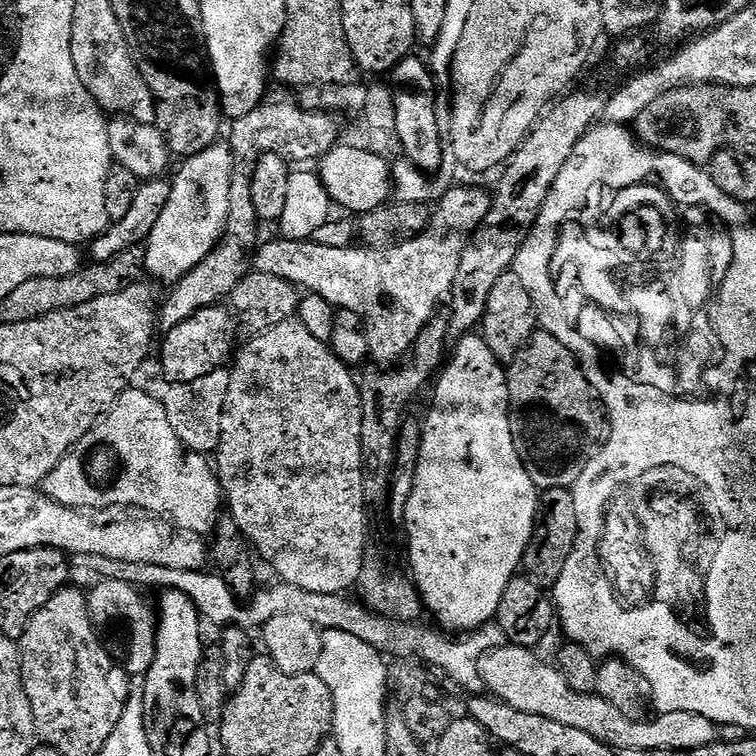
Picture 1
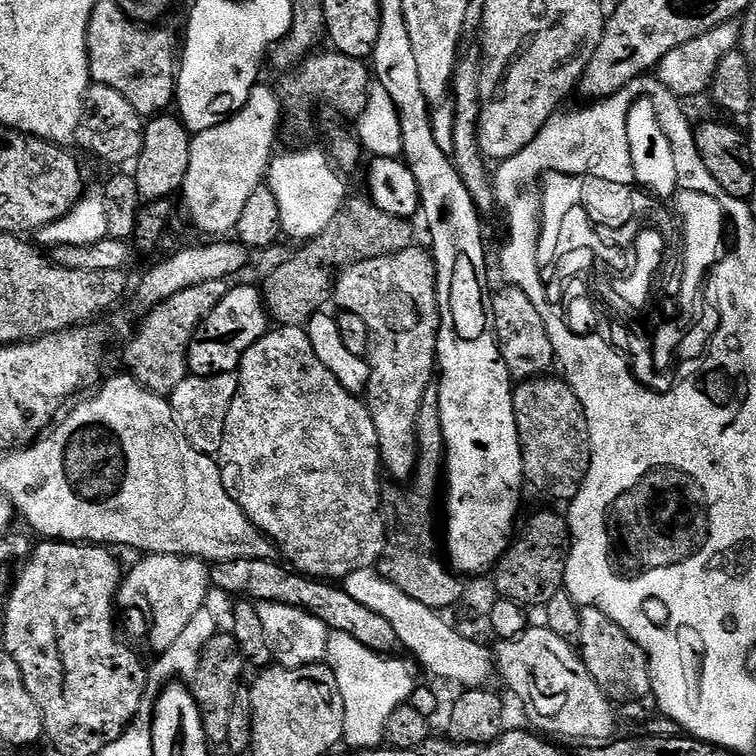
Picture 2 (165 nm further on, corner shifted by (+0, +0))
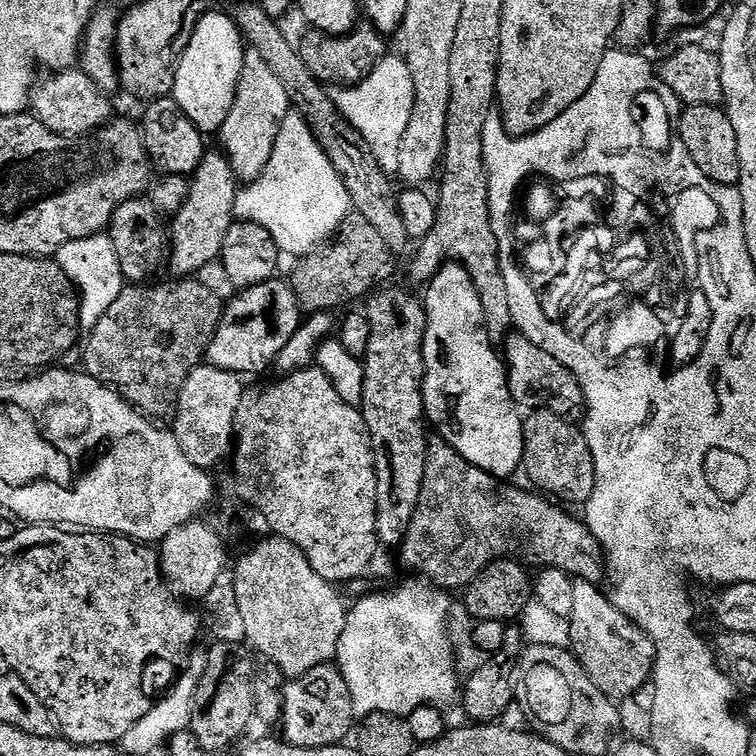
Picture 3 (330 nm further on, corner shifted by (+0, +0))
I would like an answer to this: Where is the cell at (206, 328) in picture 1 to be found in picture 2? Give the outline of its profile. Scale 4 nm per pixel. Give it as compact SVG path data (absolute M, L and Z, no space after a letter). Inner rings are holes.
M248 284L229 287L228 293L210 310L210 314L198 327L188 346L188 370L193 376L217 376L223 372L235 373L240 367L242 358L258 338L270 331L270 317L264 306L264 294L259 287L251 288Z

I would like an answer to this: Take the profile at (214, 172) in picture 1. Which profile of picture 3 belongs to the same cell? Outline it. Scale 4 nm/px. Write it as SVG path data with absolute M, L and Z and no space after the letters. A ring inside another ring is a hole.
M245 51L234 106L230 106L230 114L226 114L226 122L218 133L221 144L219 147L232 163L237 181L257 180L266 170L270 162L270 154L274 150L274 142L289 111L290 105L286 92L282 90L281 83L274 78L273 73L266 66L265 59L256 52Z

